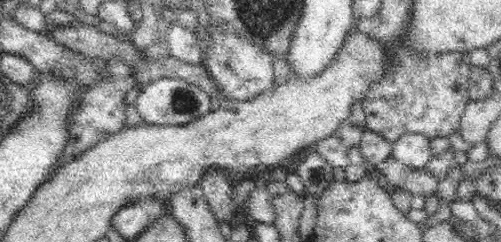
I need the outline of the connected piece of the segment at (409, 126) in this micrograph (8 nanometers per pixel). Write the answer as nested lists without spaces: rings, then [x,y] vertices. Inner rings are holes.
[[[401,48],[399,62],[395,67],[397,70],[393,74],[387,74],[377,86],[373,86],[367,92],[367,100],[361,105],[365,113],[367,129],[386,138],[389,142],[395,142],[397,137],[405,133],[422,134],[430,140],[435,140],[435,138],[448,138],[458,132],[463,112],[467,104],[472,101],[469,96],[468,82],[473,66],[468,53],[447,52],[424,60],[418,54],[404,54]]]

